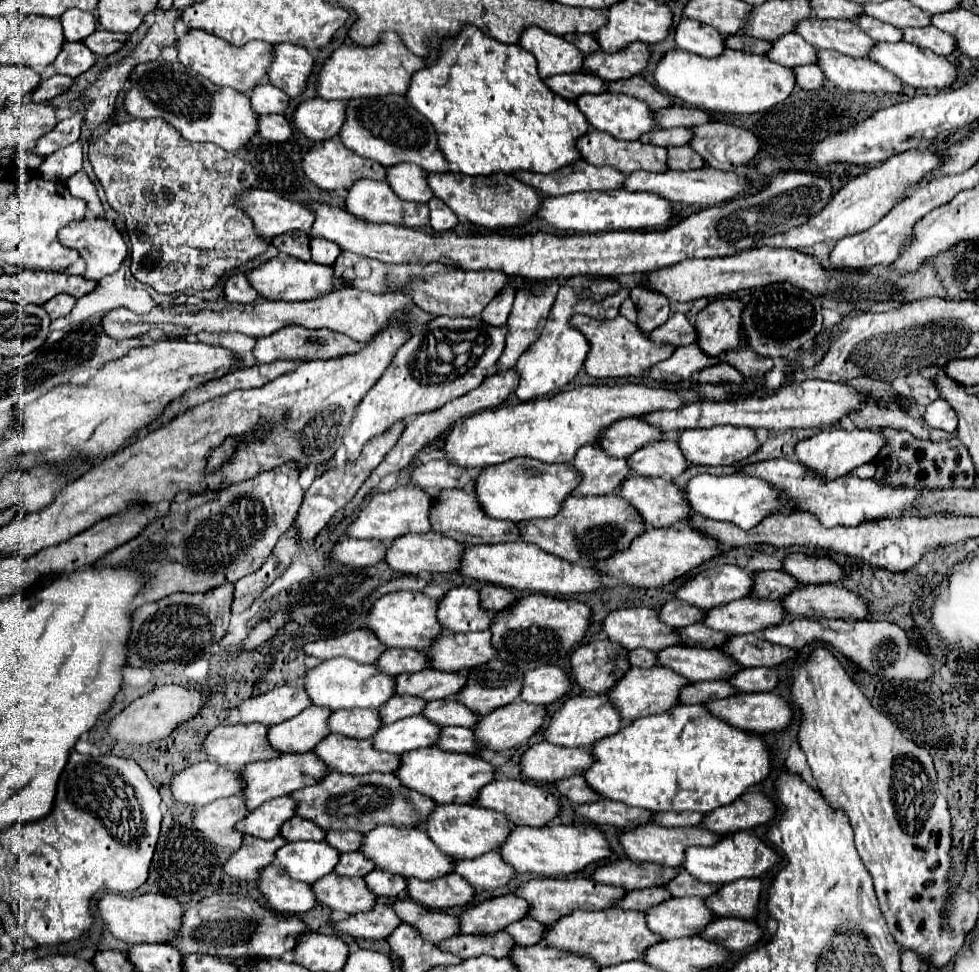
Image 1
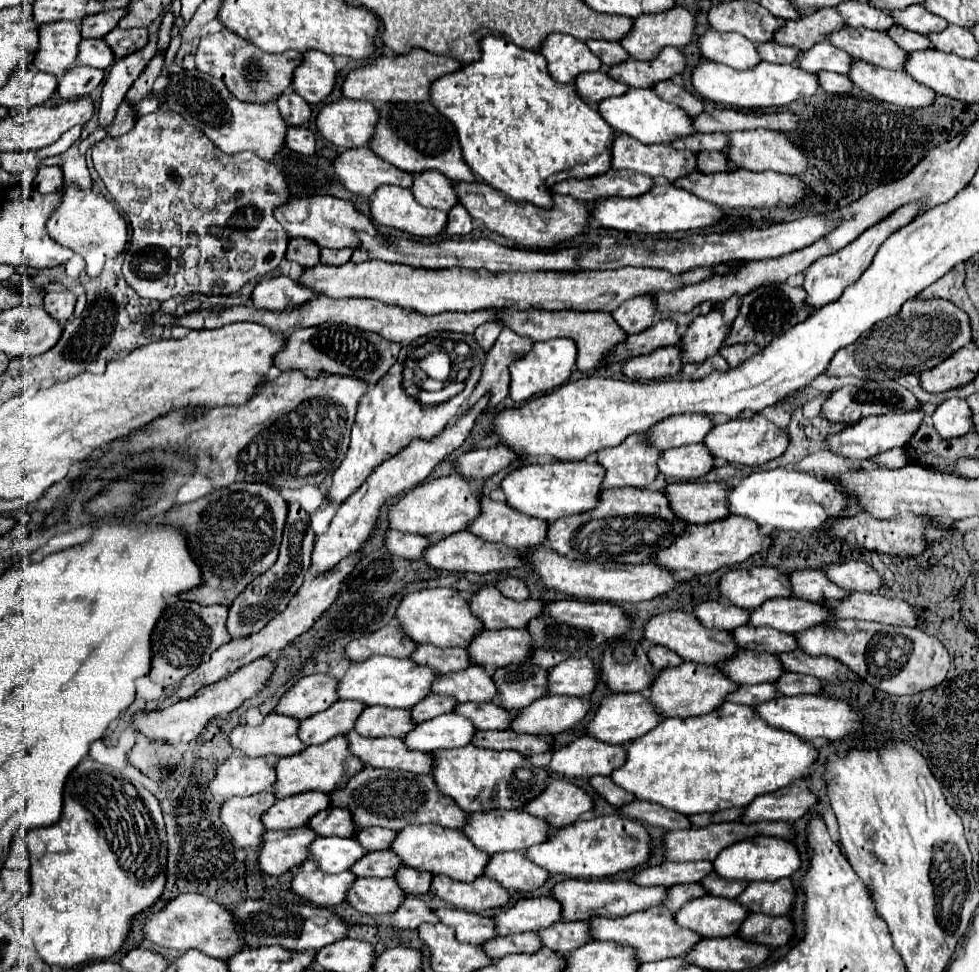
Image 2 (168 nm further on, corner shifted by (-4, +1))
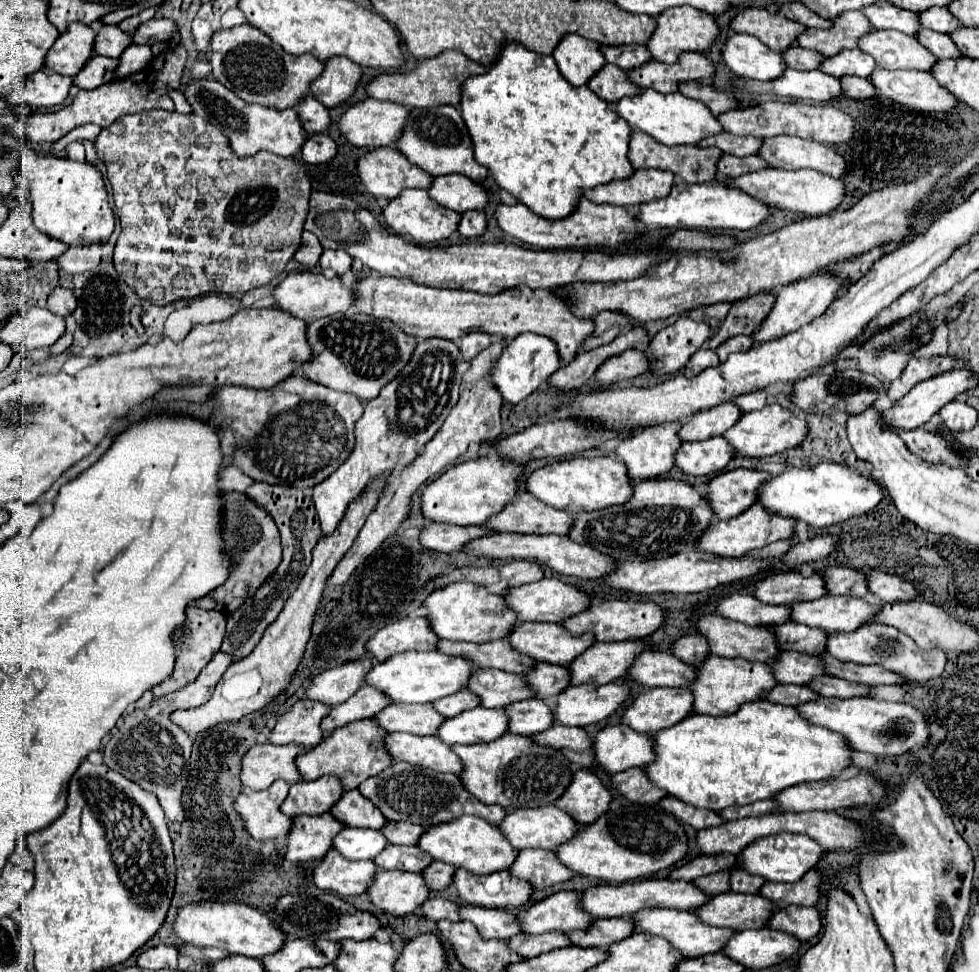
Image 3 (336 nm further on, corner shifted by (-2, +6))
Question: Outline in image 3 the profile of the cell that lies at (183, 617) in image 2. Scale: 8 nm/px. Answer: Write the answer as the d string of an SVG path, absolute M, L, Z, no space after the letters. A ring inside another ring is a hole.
M188 606L186 612L188 620L184 624L184 630L176 632L176 670L172 674L172 678L168 678L168 682L162 682L160 686L156 686L152 690L154 698L162 698L168 696L180 688L184 688L186 684L194 682L196 676L200 674L200 670L212 660L212 656L220 650L220 644L224 640L224 630L226 630L226 616L220 616L216 610L208 612L208 610L200 610L196 606Z

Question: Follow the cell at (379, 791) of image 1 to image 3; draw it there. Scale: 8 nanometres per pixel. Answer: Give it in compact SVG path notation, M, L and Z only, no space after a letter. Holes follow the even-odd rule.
M394 762L392 768L364 780L364 784L360 784L358 790L360 794L364 794L364 798L372 800L382 810L382 814L392 822L404 820L404 822L416 822L420 826L438 826L442 822L452 822L454 818L460 818L464 814L474 814L492 824L500 824L506 816L506 808L498 804L492 806L482 804L476 796L464 790L460 776L440 774L428 768L412 766L408 762Z

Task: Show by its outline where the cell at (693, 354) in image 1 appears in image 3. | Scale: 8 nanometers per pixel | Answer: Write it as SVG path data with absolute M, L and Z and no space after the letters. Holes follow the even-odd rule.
M626 350L618 356L608 358L592 376L592 382L598 388L606 388L610 384L634 378L648 370L648 360L644 358L644 352L638 350Z

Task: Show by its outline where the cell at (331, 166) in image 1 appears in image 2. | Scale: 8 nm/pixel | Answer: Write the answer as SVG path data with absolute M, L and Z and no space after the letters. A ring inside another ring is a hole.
M368 147L346 149L332 159L332 167L340 183L356 193L370 197L378 185L400 185L410 187L412 175L378 159Z

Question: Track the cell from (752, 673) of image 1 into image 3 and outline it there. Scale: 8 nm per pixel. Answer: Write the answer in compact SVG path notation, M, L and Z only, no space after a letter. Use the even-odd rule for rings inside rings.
M820 676L808 684L814 692L820 696L834 696L834 698L858 698L858 696L870 696L870 688L864 684L846 682L836 676Z

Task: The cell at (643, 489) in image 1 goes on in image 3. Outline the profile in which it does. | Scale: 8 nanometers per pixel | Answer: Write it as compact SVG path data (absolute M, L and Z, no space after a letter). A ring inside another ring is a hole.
M736 468L716 476L706 490L706 500L720 520L734 518L758 500L760 486L772 476L754 468Z

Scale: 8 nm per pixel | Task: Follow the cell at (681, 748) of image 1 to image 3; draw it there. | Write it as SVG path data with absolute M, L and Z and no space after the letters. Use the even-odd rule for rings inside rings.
M766 700L744 704L736 714L730 716L688 716L676 726L654 734L654 740L656 762L646 766L648 778L656 786L664 788L670 796L680 798L682 802L688 802L692 806L710 808L714 812L772 798L778 792L802 782L818 782L830 776L838 776L852 764L850 744L842 734L810 724L792 706Z

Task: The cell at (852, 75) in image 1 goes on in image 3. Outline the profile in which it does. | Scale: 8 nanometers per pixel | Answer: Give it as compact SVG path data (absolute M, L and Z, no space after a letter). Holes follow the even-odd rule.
M876 68L872 84L890 100L908 108L924 108L924 112L952 112L958 100L942 88L930 72L918 70L882 70Z

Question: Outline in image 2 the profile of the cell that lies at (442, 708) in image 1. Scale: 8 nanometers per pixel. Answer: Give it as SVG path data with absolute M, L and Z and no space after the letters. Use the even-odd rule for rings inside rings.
M458 703L454 707L454 713L470 719L474 727L486 731L486 729L506 729L510 719L516 715L516 711L506 711L498 707L496 703Z

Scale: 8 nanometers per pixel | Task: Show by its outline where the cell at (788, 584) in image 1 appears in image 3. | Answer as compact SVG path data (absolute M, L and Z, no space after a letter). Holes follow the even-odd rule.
M834 566L834 568L826 568L824 578L826 578L828 594L832 596L856 596L856 586L860 598L868 594L868 580L866 574L860 570Z

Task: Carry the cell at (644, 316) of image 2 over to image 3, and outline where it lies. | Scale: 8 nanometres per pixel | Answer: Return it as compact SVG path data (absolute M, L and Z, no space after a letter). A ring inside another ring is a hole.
M600 312L592 320L594 320L594 332L584 340L582 350L592 350L592 348L612 342L630 324L628 318L624 318L622 314L616 314L616 312Z

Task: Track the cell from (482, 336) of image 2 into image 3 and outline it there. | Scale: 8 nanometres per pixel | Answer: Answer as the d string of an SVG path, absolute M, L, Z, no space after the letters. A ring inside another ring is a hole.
M466 334L462 340L460 340L460 354L462 354L462 360L464 362L470 362L474 360L484 348L490 346L490 334Z

